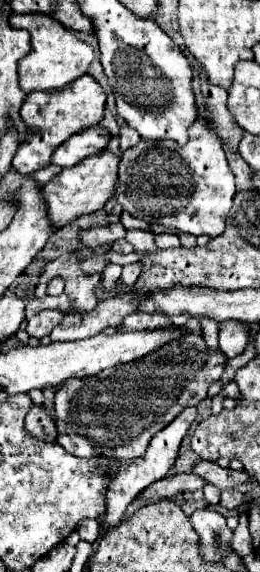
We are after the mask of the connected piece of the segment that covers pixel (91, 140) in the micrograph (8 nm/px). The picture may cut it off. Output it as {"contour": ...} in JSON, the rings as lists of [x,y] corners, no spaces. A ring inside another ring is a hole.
{"contour":[[[100,125],[82,129],[76,135],[72,135],[70,139],[66,139],[54,151],[52,163],[60,165],[60,167],[72,167],[72,165],[80,163],[84,157],[104,151],[108,141],[110,141],[110,133],[108,133],[108,129],[104,129]]]}

